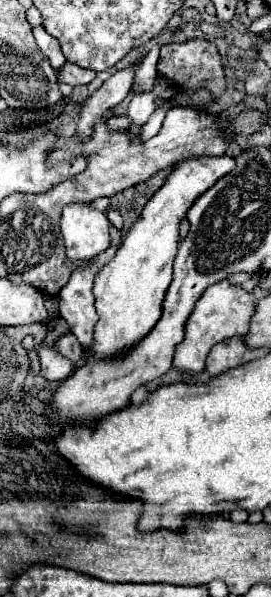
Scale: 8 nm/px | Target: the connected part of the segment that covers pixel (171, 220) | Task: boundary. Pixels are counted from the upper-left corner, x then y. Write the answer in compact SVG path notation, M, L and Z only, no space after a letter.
M228 155L176 163L166 183L146 203L142 217L126 233L118 257L114 257L94 279L96 313L100 319L94 327L92 345L86 351L86 357L76 363L78 367L84 367L90 361L118 359L154 329L160 319L164 293L172 281L172 261L180 239L178 223L186 217L192 203L232 169L234 159Z

